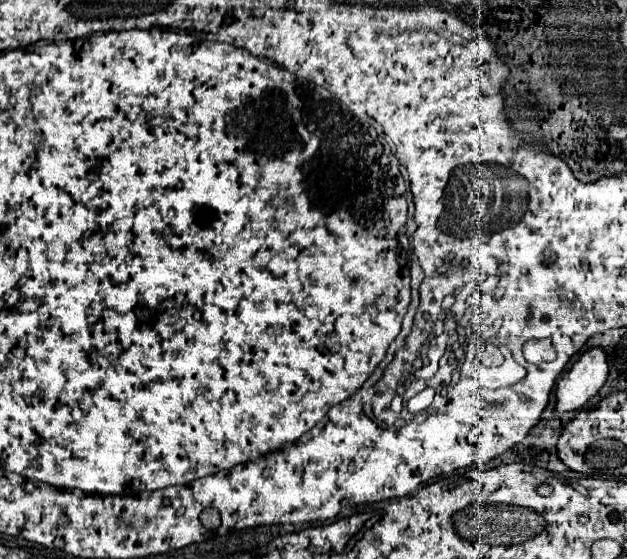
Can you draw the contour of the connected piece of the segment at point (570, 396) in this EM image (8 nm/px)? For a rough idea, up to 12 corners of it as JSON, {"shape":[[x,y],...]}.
{"shape":[[587,350],[557,384],[557,412],[579,410],[609,376],[607,352]]}

